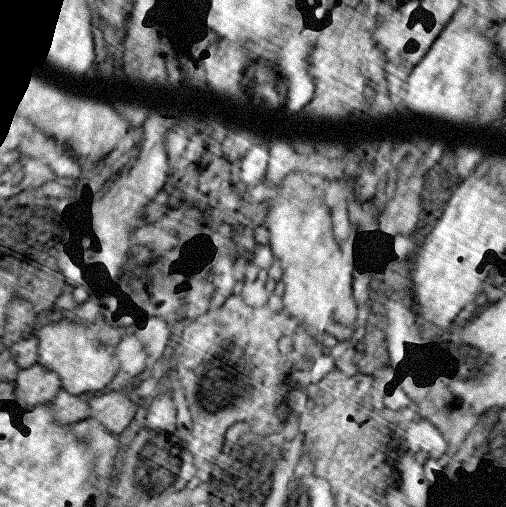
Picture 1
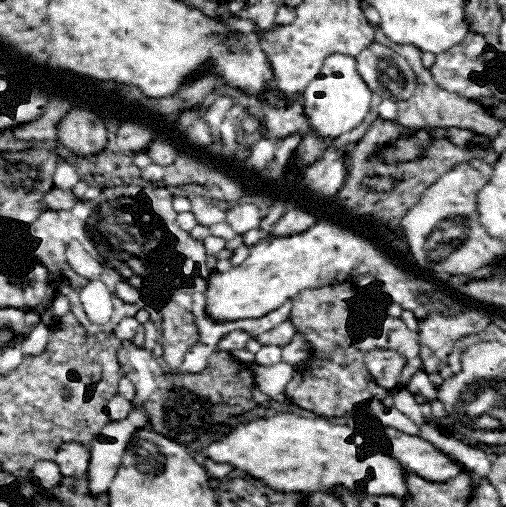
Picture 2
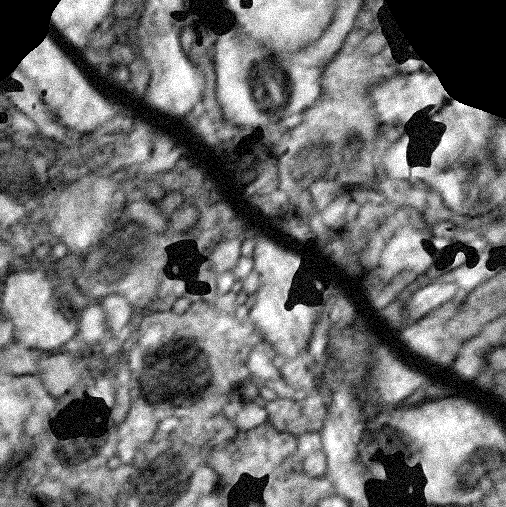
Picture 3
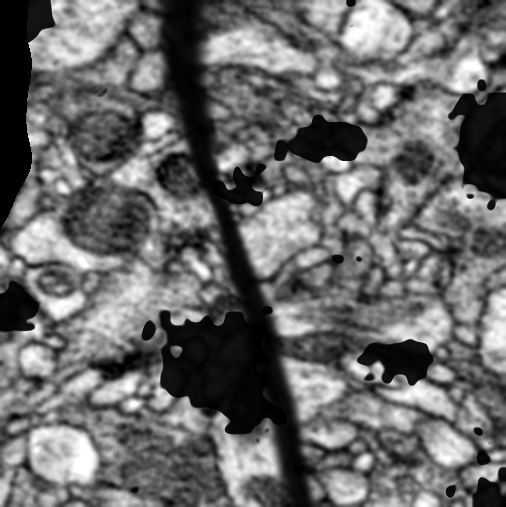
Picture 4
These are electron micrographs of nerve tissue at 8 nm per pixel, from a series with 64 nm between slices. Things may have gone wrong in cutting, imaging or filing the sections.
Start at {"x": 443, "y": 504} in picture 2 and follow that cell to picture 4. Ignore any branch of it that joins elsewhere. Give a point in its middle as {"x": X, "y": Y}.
{"x": 370, "y": 413}

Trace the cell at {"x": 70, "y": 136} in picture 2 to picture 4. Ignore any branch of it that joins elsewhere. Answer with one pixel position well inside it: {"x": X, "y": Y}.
{"x": 151, "y": 73}

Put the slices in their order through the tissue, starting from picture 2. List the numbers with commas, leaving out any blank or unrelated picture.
2, 3, 1, 4

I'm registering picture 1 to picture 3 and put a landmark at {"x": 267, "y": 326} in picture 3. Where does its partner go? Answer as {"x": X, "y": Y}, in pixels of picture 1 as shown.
{"x": 302, "y": 306}

